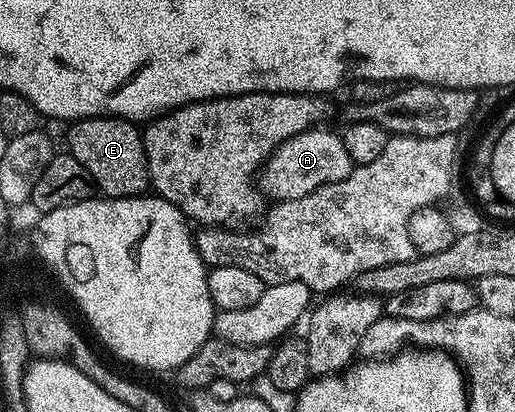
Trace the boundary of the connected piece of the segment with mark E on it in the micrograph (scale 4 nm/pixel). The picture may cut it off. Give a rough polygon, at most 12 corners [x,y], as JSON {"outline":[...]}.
{"outline":[[121,116],[69,128],[67,151],[105,197],[149,191],[144,137]]}

